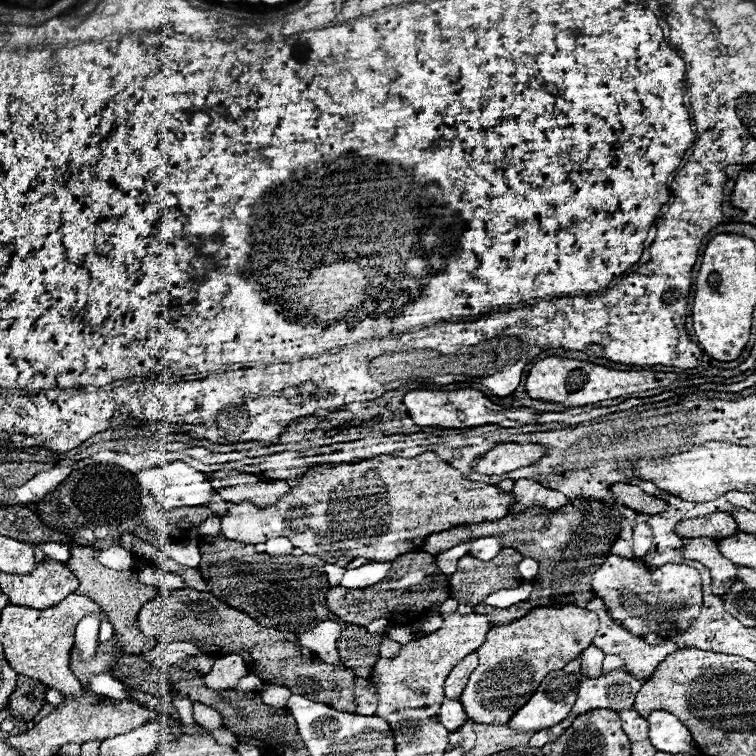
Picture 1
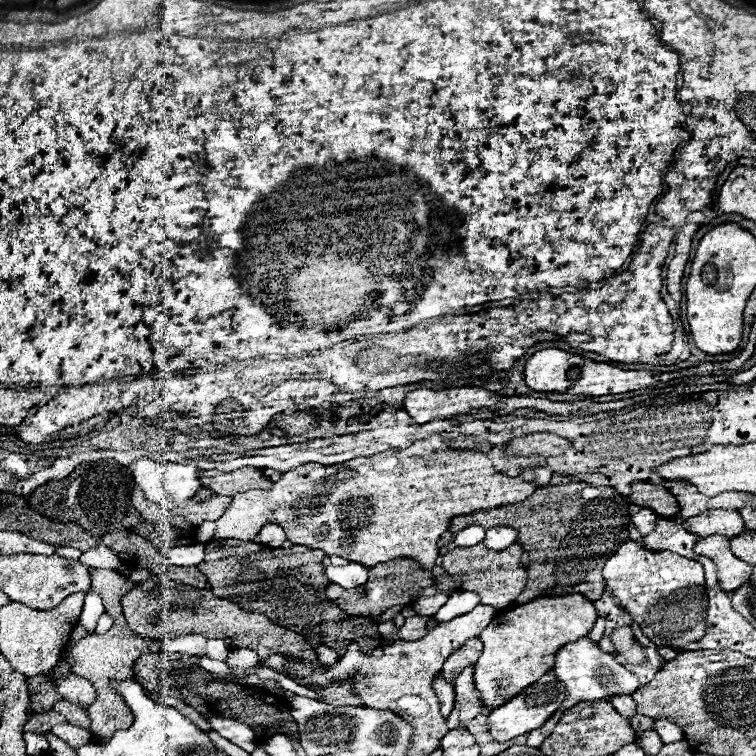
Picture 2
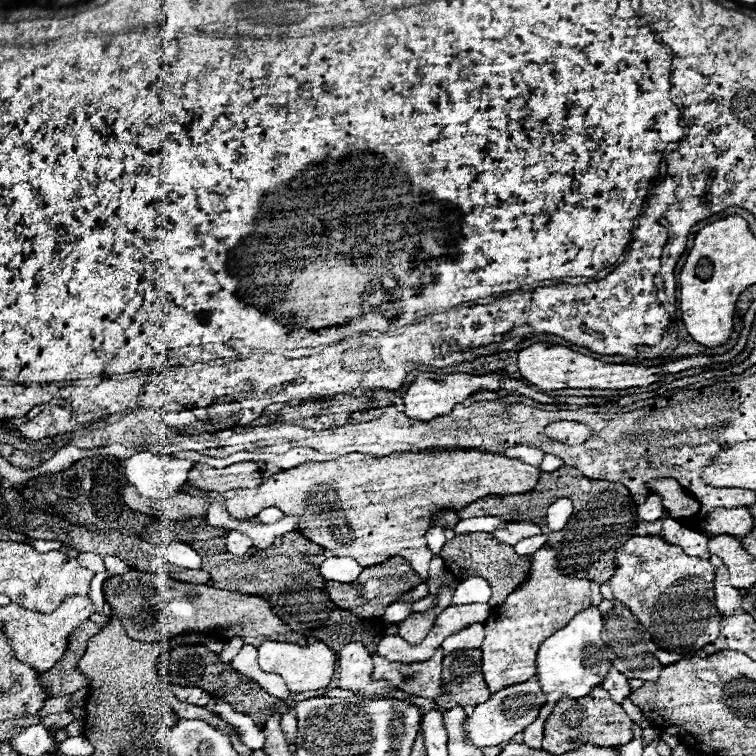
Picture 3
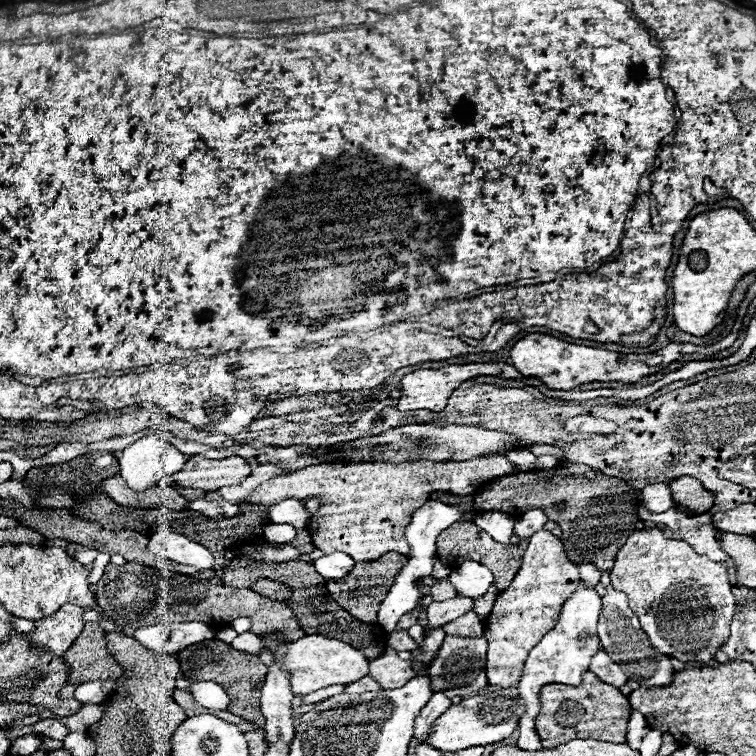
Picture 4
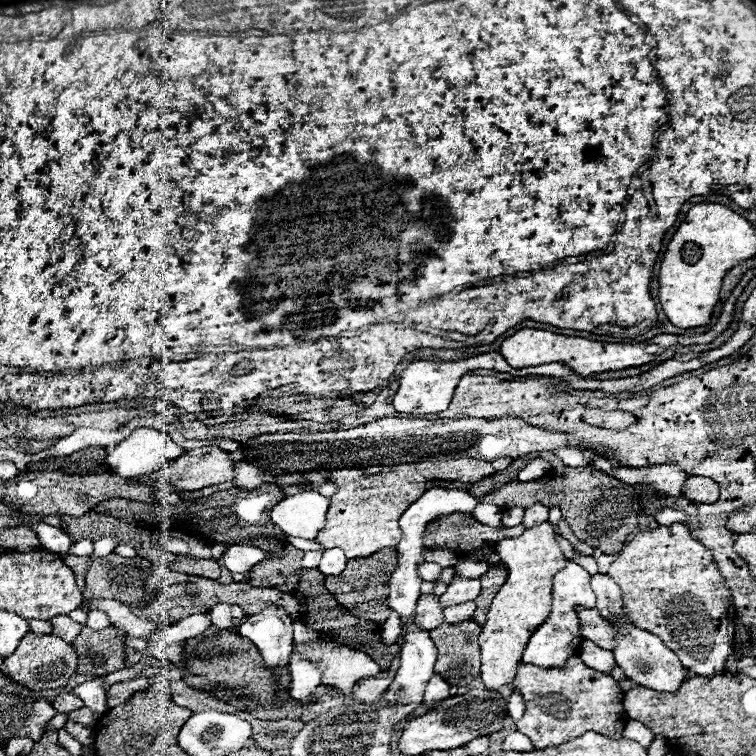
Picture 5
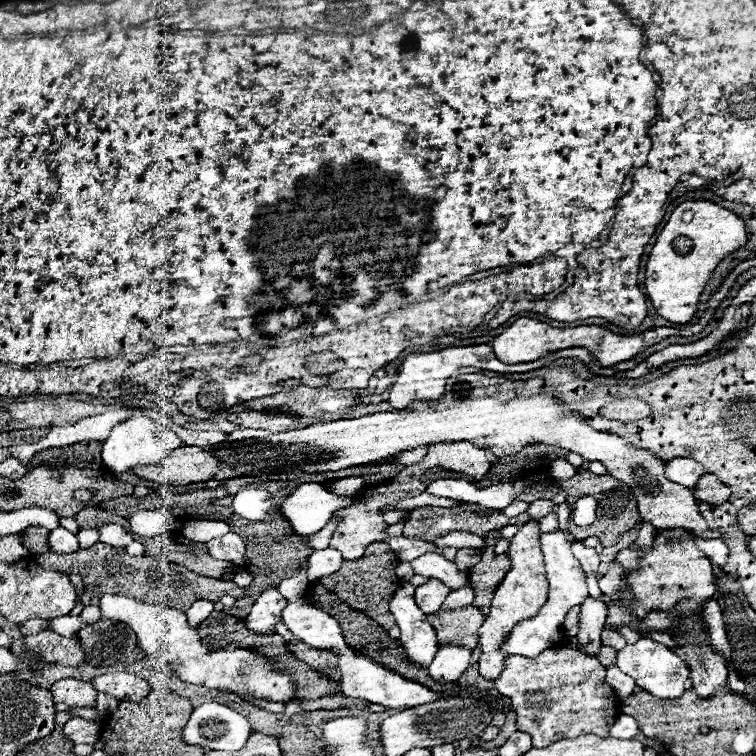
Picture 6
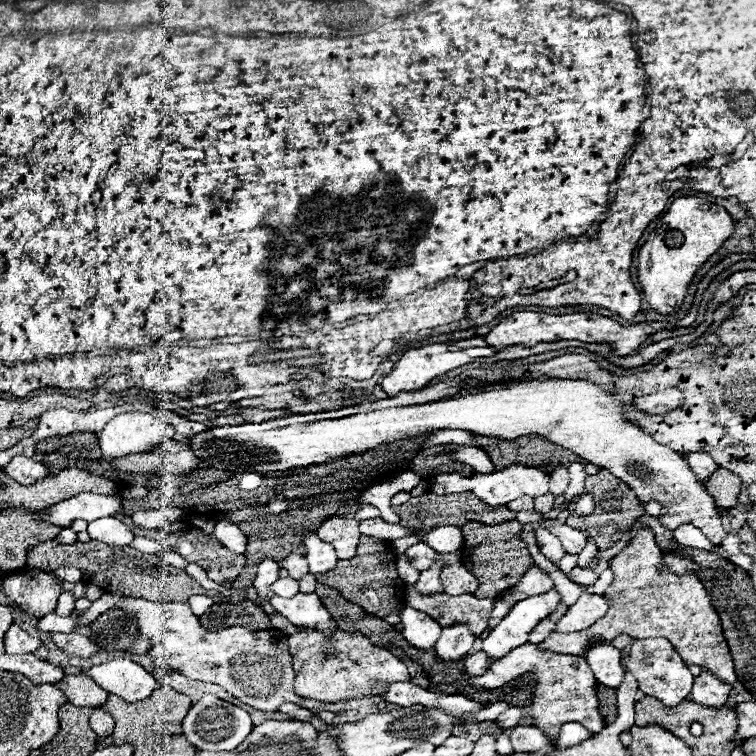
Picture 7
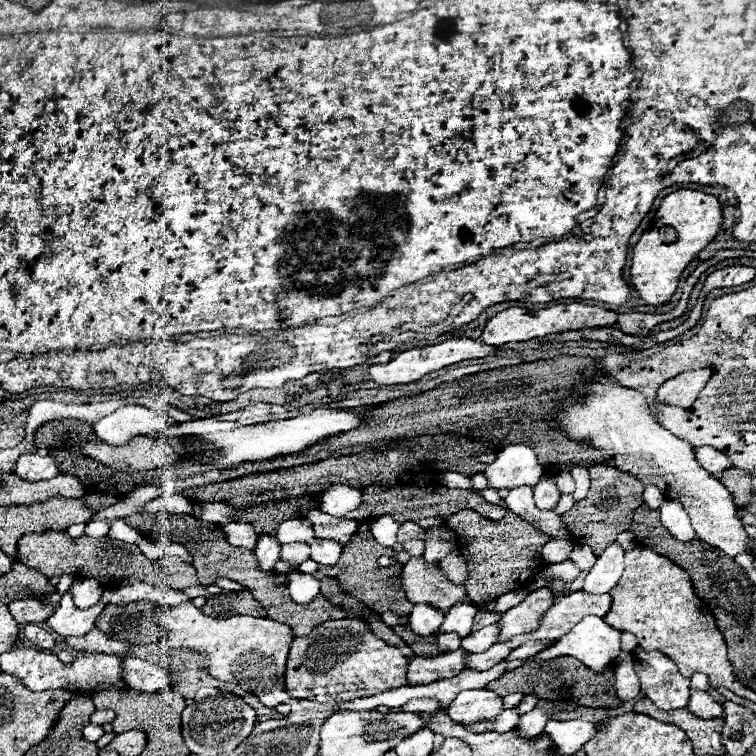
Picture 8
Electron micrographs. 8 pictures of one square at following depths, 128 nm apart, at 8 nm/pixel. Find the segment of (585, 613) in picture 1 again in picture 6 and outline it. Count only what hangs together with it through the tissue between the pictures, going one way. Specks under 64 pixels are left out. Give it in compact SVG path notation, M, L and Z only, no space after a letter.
M530 520L520 528L516 536L510 538L512 544L506 550L506 554L512 560L512 568L502 580L502 584L496 590L496 596L492 598L490 614L486 616L486 622L482 624L478 636L480 636L480 646L482 646L482 656L478 660L478 672L482 678L492 680L500 676L500 670L504 668L504 658L500 654L500 642L504 640L504 634L520 620L520 618L530 618L540 610L540 604L544 604L544 598L548 598L548 580L546 580L546 570L544 570L544 558L540 550L540 528L536 520Z

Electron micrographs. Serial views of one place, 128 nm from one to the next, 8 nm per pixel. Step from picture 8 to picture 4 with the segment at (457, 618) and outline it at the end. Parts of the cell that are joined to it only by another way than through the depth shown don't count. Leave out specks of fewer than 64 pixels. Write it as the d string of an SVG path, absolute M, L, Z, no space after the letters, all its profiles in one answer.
M440 690L440 692L434 692L430 702L420 710L418 718L416 718L416 726L414 726L414 736L424 742L428 730L430 730L430 724L440 716L444 714L444 708L448 708L452 704L452 700Z

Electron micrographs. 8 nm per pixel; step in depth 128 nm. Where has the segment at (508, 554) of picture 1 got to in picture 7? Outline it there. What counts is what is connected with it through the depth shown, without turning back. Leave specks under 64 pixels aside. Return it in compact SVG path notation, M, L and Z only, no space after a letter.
M426 492L422 496L410 498L402 506L392 506L392 510L400 516L400 524L402 526L416 528L416 530L422 530L422 532L438 528L438 526L462 526L468 520L480 520L482 524L496 526L496 524L502 524L506 520L514 520L516 518L516 512L508 510L506 506L488 506L486 502L476 498L472 492L462 492L462 494L434 494L434 492Z

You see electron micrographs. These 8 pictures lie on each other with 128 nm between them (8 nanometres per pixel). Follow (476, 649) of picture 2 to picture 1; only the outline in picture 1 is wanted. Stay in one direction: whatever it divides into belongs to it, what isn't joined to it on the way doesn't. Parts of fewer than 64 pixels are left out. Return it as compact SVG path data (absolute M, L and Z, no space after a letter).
M472 652L452 668L452 672L446 678L446 686L444 686L444 692L448 698L458 698L462 694L466 680L468 680L468 674L472 674L472 670L476 666L478 666L478 654Z

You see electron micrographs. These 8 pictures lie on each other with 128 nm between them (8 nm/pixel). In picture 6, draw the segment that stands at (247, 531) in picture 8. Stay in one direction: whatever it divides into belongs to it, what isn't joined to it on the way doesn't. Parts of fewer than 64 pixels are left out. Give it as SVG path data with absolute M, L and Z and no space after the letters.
M190 520L182 534L190 540L198 540L198 542L204 542L204 538L214 538L214 536L224 536L228 534L232 528L222 522L222 520Z

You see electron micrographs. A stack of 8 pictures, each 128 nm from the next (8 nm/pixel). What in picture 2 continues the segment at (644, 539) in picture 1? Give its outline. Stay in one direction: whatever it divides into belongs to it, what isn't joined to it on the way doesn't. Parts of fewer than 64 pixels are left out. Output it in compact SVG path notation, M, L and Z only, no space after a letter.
M642 508L640 512L636 512L636 514L632 516L632 522L634 522L636 528L640 530L640 534L646 536L646 534L650 534L650 532L654 530L658 518L660 518L660 516L658 516L656 512L652 512L650 508Z

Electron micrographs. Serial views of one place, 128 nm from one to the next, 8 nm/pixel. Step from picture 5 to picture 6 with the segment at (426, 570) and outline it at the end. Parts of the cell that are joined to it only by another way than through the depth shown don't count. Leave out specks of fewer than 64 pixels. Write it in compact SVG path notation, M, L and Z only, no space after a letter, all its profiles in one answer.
M426 552L414 558L410 564L412 564L414 574L426 576L426 578L440 578L446 586L450 586L450 590L456 590L456 586L470 584L466 572L460 572L452 560L436 552Z

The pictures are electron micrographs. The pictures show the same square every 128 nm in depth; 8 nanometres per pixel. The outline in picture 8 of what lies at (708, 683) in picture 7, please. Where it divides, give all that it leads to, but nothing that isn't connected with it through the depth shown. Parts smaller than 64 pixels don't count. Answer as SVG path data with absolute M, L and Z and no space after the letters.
M692 690L690 692L690 704L688 704L688 710L692 714L696 714L698 718L722 718L724 712L722 712L722 706L720 702L710 696L708 692L698 692L698 690Z

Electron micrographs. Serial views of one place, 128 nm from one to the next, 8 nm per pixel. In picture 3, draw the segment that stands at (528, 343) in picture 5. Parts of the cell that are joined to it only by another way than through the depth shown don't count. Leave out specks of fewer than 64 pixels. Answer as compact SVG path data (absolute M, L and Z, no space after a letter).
M536 342L528 348L522 348L518 352L518 368L520 374L536 388L540 390L568 390L568 388L602 388L602 390L622 390L622 388L634 388L634 386L648 386L658 382L660 376L668 374L668 370L662 366L640 366L640 364L610 364L602 362L590 356L584 356L580 352L574 352L560 344L550 342Z

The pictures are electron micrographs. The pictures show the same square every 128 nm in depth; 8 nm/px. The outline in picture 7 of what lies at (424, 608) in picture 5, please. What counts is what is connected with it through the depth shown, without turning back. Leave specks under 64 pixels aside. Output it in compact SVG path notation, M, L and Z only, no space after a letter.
M438 558L428 570L424 570L416 582L416 588L424 594L434 594L436 590L442 590L440 588L440 582L438 582L438 576L440 576L440 570L442 570L444 562Z

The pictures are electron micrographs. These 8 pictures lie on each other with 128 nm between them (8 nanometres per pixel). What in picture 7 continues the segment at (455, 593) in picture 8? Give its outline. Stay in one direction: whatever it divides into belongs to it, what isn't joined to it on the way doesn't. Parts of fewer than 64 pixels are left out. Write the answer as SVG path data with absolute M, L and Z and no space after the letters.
M414 584L406 586L406 602L408 606L436 618L440 626L452 626L452 622L468 622L472 634L480 634L488 626L488 618L494 608L490 598L482 600L474 598L472 594L448 596L446 592L420 594L416 592Z

